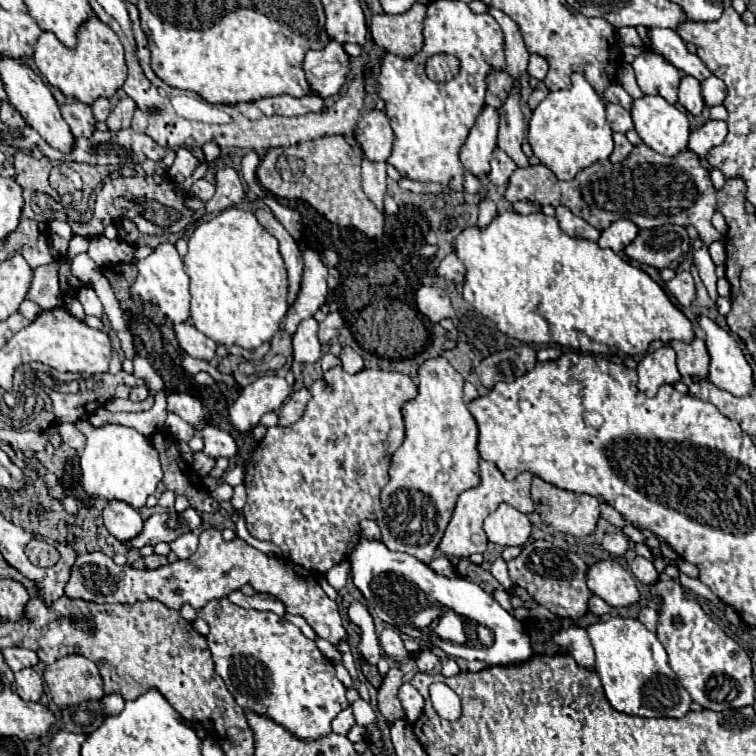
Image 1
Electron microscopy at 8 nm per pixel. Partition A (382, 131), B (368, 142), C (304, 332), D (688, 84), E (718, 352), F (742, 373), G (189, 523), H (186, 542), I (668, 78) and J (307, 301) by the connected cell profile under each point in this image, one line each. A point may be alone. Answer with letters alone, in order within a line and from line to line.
A B
C
D
E F
G
H
I
J

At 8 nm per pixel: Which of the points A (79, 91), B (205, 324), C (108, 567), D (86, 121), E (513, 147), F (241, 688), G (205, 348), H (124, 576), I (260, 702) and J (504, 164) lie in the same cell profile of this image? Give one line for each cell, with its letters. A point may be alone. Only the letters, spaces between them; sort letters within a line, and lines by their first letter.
A
B
C H
D
E
F I
G
J

